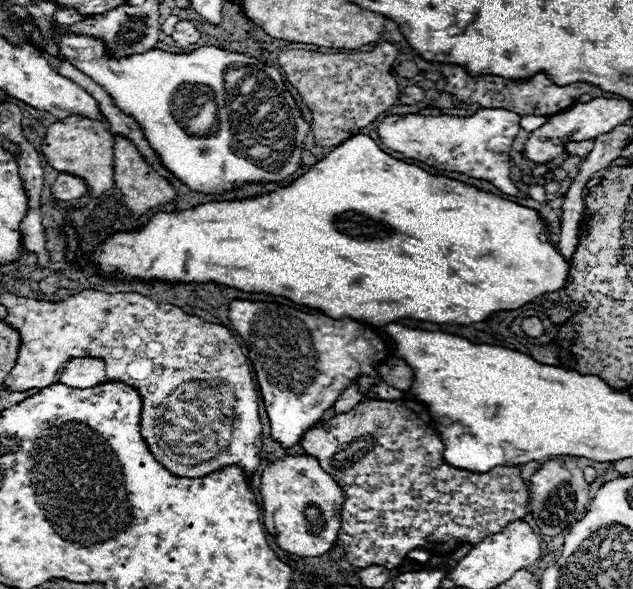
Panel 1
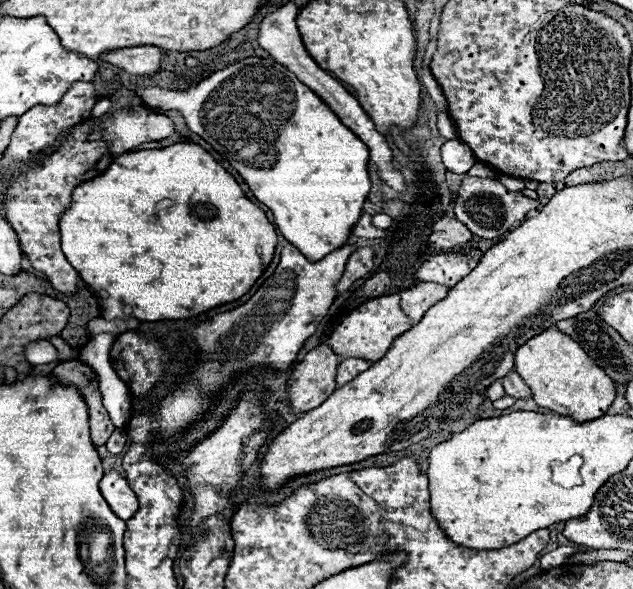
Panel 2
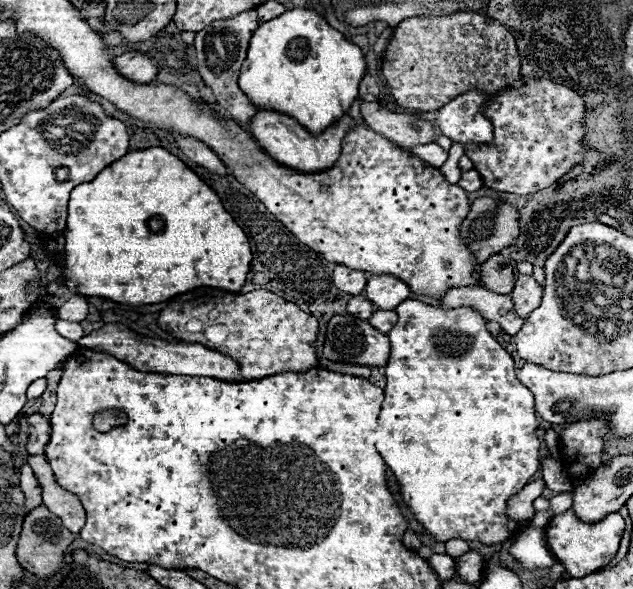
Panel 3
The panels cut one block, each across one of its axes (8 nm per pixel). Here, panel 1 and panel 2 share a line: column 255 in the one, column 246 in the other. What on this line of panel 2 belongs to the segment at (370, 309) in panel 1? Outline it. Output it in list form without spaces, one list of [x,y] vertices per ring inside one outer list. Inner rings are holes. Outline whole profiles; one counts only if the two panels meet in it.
[[[174,144],[162,150],[137,150],[128,151],[110,164],[110,168],[94,180],[88,180],[80,184],[72,192],[72,206],[62,214],[60,218],[60,234],[62,234],[62,252],[66,254],[68,262],[78,270],[82,280],[88,284],[92,294],[98,298],[102,306],[102,316],[106,320],[132,320],[138,318],[140,322],[156,322],[156,320],[180,320],[180,318],[192,318],[206,310],[212,310],[220,304],[234,302],[242,298],[254,282],[260,278],[260,274],[268,268],[274,248],[276,248],[276,228],[268,222],[266,214],[252,204],[232,174],[228,174],[202,146],[198,144]]]

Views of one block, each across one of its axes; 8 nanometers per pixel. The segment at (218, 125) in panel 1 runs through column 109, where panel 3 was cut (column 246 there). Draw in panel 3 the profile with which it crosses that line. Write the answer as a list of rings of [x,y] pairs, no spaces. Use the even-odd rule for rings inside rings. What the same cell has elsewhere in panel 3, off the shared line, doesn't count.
[[[292,8],[284,14],[260,24],[250,38],[248,54],[240,70],[240,88],[248,92],[248,98],[258,108],[278,110],[296,118],[302,126],[312,130],[314,134],[324,132],[324,128],[342,118],[352,102],[358,98],[358,84],[366,72],[364,54],[352,42],[348,42],[338,30],[334,30],[320,14],[306,8]]]

